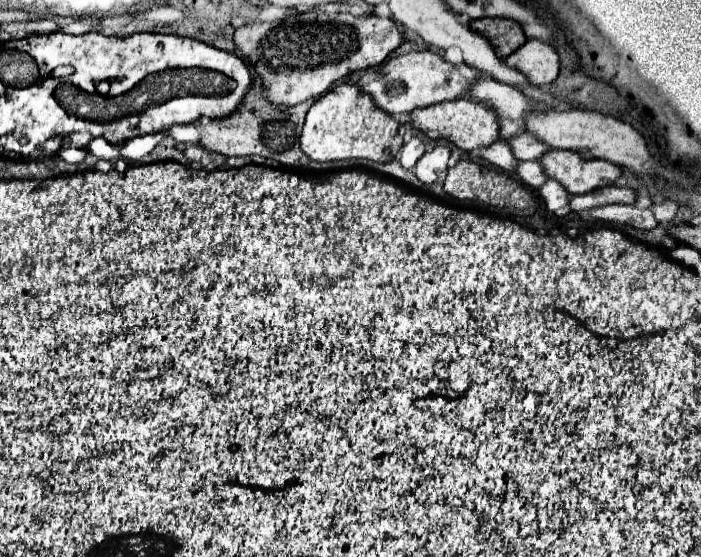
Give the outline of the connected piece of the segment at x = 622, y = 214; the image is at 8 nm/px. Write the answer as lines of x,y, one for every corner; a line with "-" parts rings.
604,205
592,209
592,217
598,221
632,225
638,229
652,229
658,225
652,209
640,209
636,205

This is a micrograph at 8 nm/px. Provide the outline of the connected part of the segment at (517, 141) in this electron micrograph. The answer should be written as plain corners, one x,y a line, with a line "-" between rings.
528,133
512,137
512,139
508,139
508,143
510,143
516,159
520,159
520,161
540,159
550,149
550,147
546,147
546,143
538,143
538,139
534,139

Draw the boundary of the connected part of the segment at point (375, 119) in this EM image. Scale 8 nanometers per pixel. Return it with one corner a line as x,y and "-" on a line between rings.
344,83
322,95
308,111
300,135
300,147
312,161
342,161
342,159
370,159
388,163
402,147
406,127
386,111
378,111
370,95
362,95
356,83

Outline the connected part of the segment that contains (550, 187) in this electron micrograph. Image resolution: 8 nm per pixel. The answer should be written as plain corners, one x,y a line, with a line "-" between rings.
548,179
540,187
540,195
542,195
542,199
550,211
558,211
560,207
568,205
568,201
570,201
570,193
562,185
554,183
554,179

